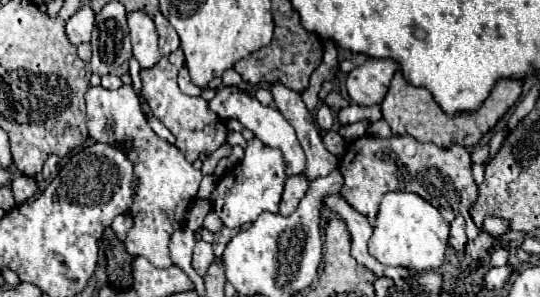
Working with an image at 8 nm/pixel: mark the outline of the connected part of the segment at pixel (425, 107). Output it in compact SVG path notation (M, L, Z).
M397 70L397 74L391 80L389 92L381 102L381 112L383 112L383 120L389 124L395 136L409 134L419 142L433 142L443 150L449 148L451 144L461 144L467 148L467 146L475 146L483 138L483 134L487 134L499 122L499 118L517 102L519 96L521 96L521 80L499 80L491 90L489 98L483 102L483 106L477 112L459 114L451 118L437 106L437 102L425 88L411 86Z

